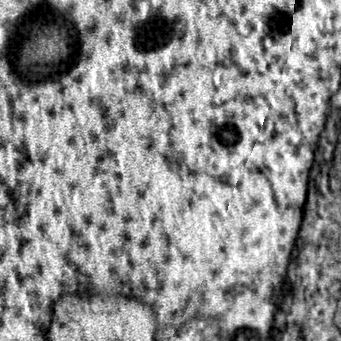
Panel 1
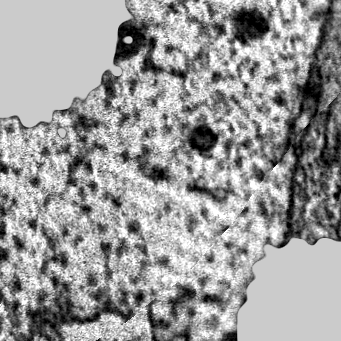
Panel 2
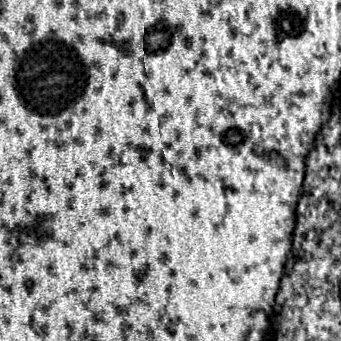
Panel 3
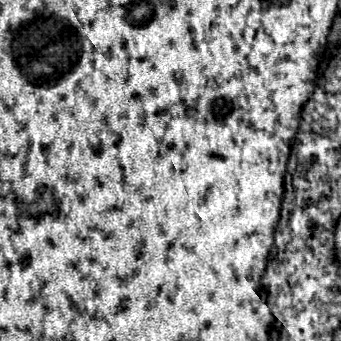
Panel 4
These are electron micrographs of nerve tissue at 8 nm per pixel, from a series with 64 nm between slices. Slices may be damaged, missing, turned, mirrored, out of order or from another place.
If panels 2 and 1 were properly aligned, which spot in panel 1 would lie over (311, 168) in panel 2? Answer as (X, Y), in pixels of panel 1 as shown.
(327, 163)

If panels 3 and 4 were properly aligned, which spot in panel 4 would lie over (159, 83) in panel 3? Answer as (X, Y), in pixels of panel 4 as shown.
(144, 55)

